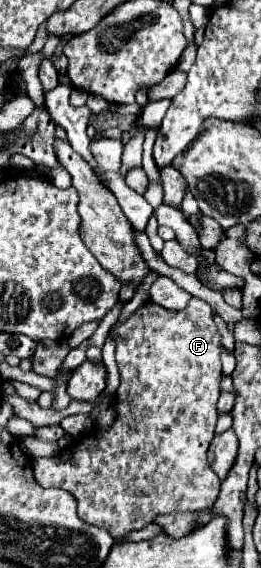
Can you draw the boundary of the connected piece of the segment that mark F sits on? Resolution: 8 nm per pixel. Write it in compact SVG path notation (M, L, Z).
M193 298L187 304L187 308L179 310L179 312L171 312L171 310L165 310L157 304L153 304L153 302L147 302L135 314L131 314L131 318L127 318L125 322L119 322L113 334L115 334L115 342L117 342L117 366L119 366L119 372L121 372L121 386L117 388L117 404L115 404L115 408L117 408L115 424L105 432L95 432L95 438L85 438L85 442L77 442L75 448L73 448L73 444L69 444L67 448L63 448L59 454L55 454L51 458L37 458L31 464L31 468L33 468L33 474L37 472L35 480L43 488L63 488L63 490L67 490L75 496L77 512L79 512L79 518L83 522L107 530L117 542L121 542L125 534L145 528L159 514L199 512L199 510L211 508L213 502L217 500L221 480L217 478L217 474L207 464L207 448L213 440L213 430L215 430L215 424L217 424L215 404L217 404L217 398L221 394L221 388L219 388L219 384L221 384L221 358L219 356L221 356L223 344L221 344L219 328L215 328L215 322L213 322L211 306L203 300L199 300L199 298Z

